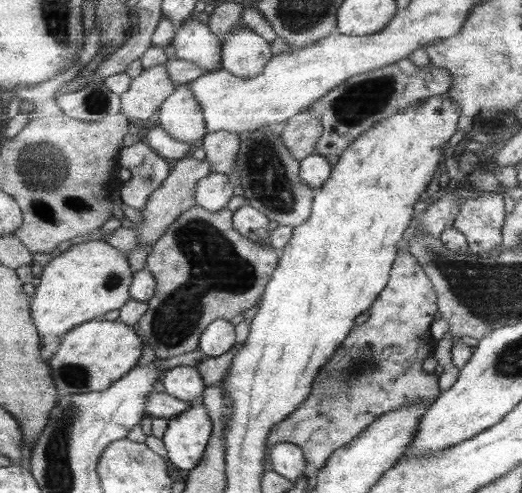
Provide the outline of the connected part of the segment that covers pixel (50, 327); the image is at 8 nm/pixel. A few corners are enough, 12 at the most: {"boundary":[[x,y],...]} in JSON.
{"boundary":[[107,240],[63,248],[32,311],[40,335],[120,310],[130,257]]}

